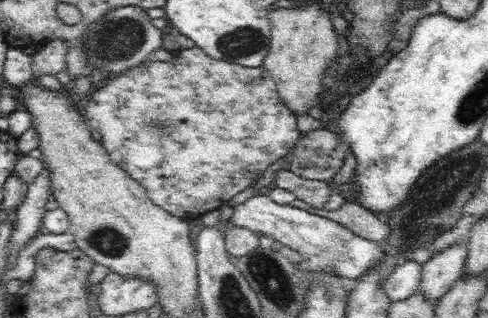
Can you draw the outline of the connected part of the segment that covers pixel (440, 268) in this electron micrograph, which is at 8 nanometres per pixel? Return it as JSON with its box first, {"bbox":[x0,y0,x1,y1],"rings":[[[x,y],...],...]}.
{"bbox":[418,244,468,302],"rings":[[[464,244],[452,245],[445,248],[443,251],[436,253],[426,263],[422,265],[422,280],[418,290],[426,299],[436,302],[443,294],[446,294],[452,285],[462,277],[464,272],[464,262],[468,256],[468,247]]]}

